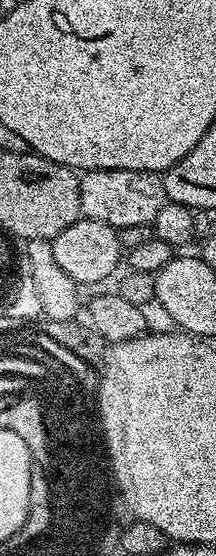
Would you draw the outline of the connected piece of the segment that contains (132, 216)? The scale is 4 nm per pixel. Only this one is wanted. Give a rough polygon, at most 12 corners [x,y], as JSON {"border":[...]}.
{"border":[[88,170],[83,218],[151,225],[167,204],[153,170]]}

